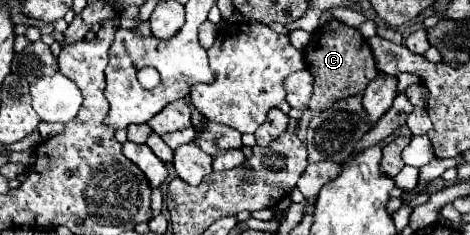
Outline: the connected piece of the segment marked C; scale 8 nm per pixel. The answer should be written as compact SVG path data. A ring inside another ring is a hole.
M337 19L319 27L303 53L307 67L315 79L313 97L309 101L311 111L325 111L343 97L363 95L367 83L379 73L367 39L361 37L361 33L355 27L349 27Z

